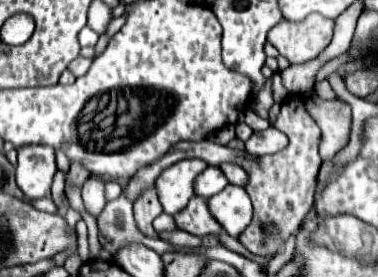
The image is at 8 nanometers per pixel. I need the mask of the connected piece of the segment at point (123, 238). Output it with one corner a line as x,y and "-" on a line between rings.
125,188
122,190
120,198
114,202
108,202
104,206
104,210
100,212
100,216
96,218
102,248
108,250
112,256
118,254
128,244
144,244
158,254
176,250
160,238
146,238
138,230
138,226
134,222
133,204
126,200
124,190

